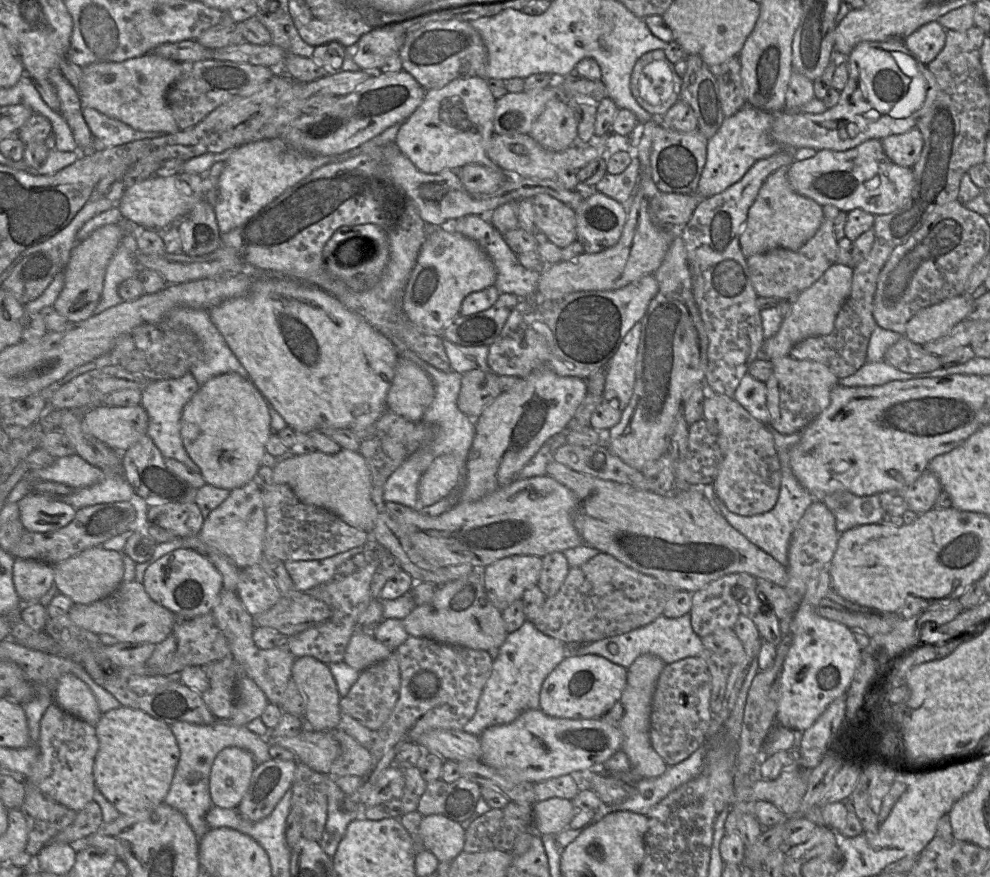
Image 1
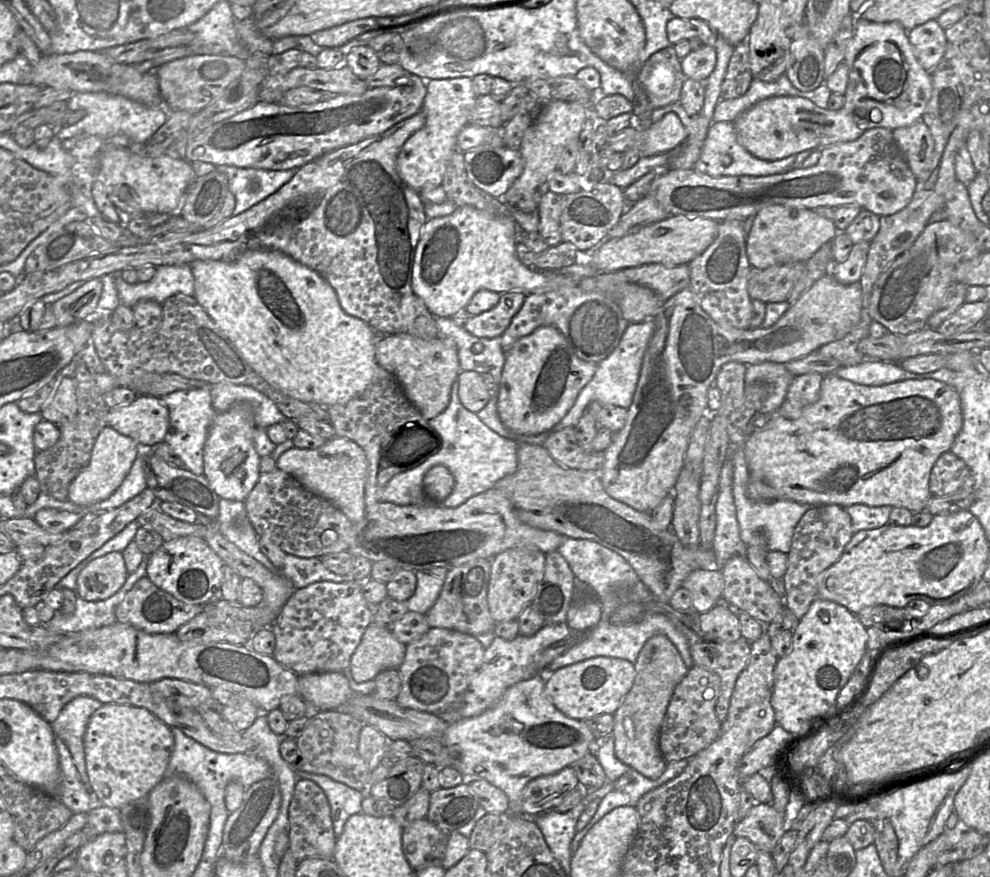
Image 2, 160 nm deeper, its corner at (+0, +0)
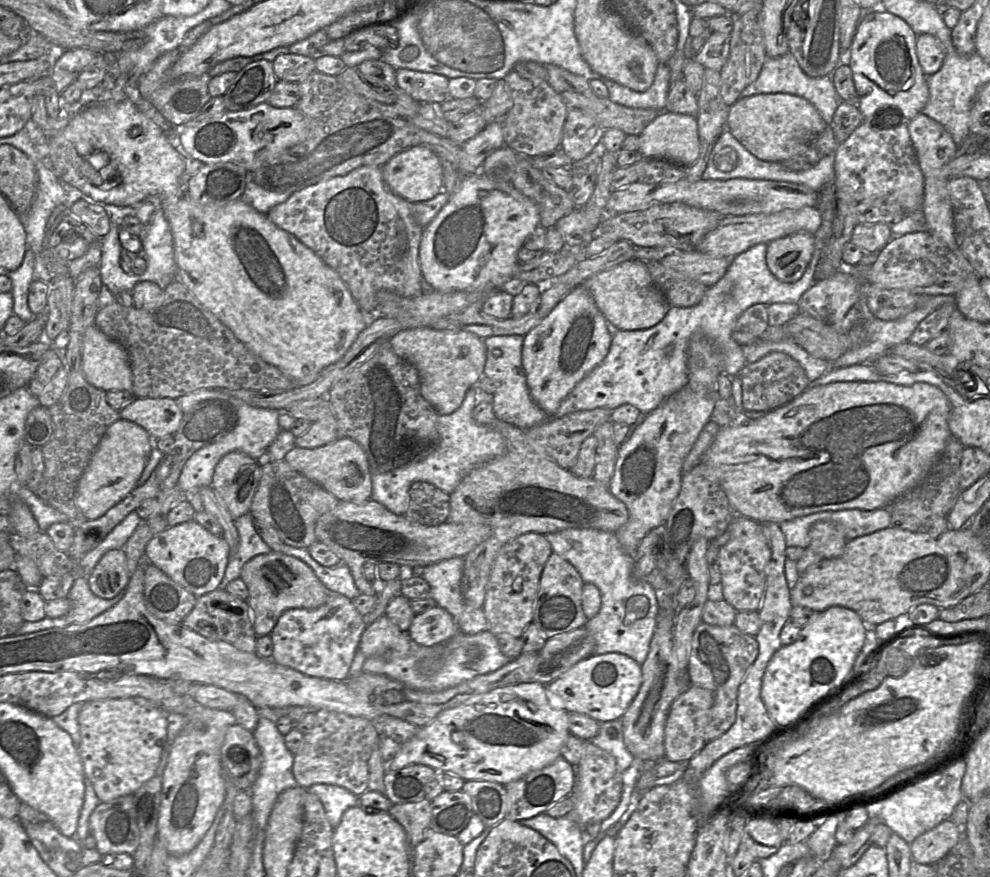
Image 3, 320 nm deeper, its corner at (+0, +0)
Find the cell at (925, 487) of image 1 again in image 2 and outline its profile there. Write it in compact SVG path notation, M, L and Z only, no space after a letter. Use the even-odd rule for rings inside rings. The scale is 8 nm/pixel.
M951 451L943 453L935 462L929 478L929 491L932 496L945 496L955 493L970 476L966 463Z

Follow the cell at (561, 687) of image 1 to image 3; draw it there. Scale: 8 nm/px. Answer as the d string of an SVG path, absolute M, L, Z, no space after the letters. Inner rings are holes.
M614 652L592 655L546 685L547 698L555 708L589 716L598 723L608 722L624 715L636 697L642 680L641 665L629 656Z

